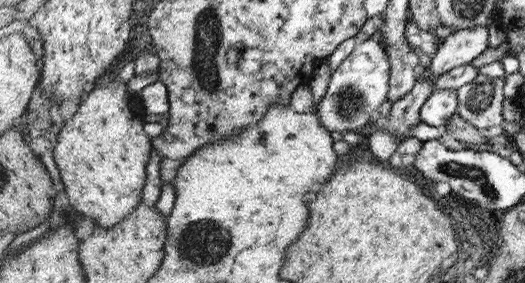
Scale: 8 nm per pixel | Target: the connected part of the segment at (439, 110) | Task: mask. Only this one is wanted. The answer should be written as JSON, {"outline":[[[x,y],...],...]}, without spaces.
{"outline":[[[456,89],[435,90],[422,105],[420,119],[427,125],[444,128],[458,112],[459,97]]]}

